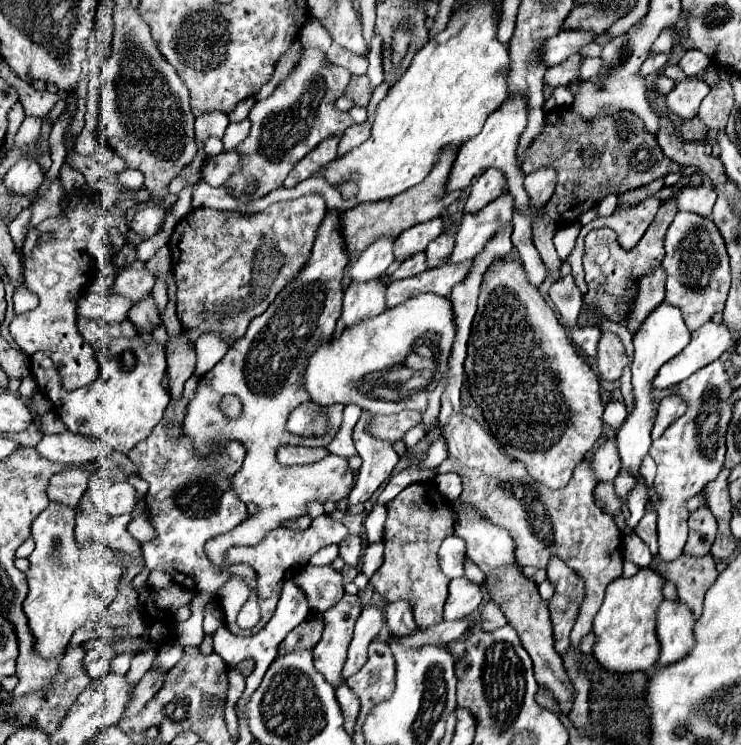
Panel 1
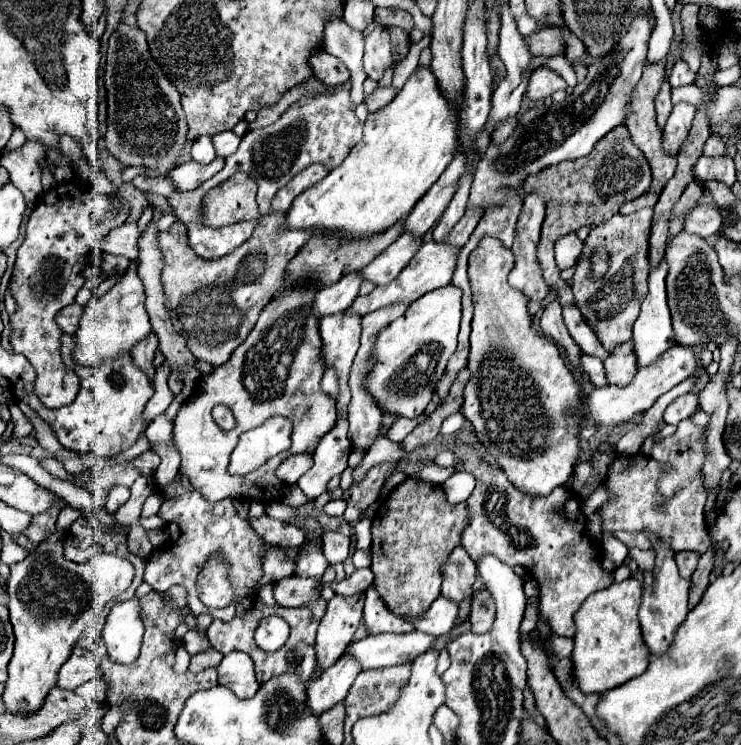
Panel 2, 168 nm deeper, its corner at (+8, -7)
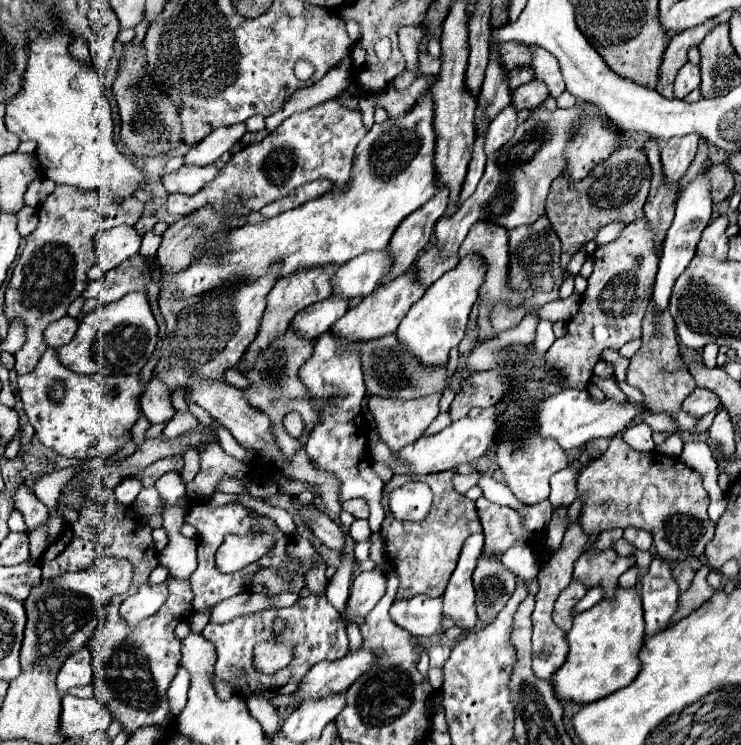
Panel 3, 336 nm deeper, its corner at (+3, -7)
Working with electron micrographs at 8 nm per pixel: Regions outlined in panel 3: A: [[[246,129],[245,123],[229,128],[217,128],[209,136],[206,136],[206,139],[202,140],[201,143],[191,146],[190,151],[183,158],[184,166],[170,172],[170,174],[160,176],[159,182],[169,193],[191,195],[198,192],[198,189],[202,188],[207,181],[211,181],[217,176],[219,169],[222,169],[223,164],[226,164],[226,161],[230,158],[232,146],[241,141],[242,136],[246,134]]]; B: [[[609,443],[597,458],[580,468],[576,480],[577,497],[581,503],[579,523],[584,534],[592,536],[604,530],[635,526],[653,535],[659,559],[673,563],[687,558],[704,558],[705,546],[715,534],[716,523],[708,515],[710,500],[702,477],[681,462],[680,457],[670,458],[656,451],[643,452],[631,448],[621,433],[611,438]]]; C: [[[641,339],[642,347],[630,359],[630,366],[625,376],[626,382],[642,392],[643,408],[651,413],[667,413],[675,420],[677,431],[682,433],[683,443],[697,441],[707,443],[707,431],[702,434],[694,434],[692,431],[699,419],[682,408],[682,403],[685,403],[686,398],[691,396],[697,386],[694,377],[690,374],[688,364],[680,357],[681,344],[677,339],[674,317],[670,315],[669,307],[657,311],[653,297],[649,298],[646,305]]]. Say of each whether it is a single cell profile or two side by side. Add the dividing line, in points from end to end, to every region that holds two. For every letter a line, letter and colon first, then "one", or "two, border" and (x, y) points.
A: two, border (229, 151), (222, 153), (216, 159), (204, 165), (184, 164)
B: one
C: one

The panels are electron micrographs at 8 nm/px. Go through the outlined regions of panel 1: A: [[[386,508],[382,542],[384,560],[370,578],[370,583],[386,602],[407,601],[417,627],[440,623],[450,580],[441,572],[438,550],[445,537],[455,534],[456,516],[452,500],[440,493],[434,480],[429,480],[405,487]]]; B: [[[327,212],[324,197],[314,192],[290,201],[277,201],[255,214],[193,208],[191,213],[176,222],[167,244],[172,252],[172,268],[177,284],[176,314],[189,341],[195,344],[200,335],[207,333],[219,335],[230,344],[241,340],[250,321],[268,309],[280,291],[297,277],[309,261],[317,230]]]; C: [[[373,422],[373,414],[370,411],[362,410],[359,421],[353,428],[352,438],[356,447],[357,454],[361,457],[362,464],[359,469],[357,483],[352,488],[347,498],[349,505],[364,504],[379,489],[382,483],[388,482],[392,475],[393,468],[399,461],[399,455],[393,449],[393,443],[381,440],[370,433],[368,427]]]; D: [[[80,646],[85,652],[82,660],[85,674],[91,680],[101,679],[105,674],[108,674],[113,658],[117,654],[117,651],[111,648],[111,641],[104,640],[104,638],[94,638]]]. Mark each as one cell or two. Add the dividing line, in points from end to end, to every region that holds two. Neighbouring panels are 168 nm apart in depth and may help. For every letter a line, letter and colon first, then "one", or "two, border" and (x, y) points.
A: one
B: one
C: one
D: one

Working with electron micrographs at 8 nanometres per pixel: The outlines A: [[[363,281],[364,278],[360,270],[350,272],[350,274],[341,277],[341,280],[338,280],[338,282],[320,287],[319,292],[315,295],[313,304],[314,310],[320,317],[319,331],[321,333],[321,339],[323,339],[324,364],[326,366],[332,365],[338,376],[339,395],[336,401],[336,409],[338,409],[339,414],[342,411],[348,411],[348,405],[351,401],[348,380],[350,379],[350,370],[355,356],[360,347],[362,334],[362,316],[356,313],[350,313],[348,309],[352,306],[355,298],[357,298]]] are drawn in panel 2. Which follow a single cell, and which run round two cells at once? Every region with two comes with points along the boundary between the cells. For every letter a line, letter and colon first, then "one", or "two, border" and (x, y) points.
A: two, border (347, 310), (337, 311), (320, 317)

